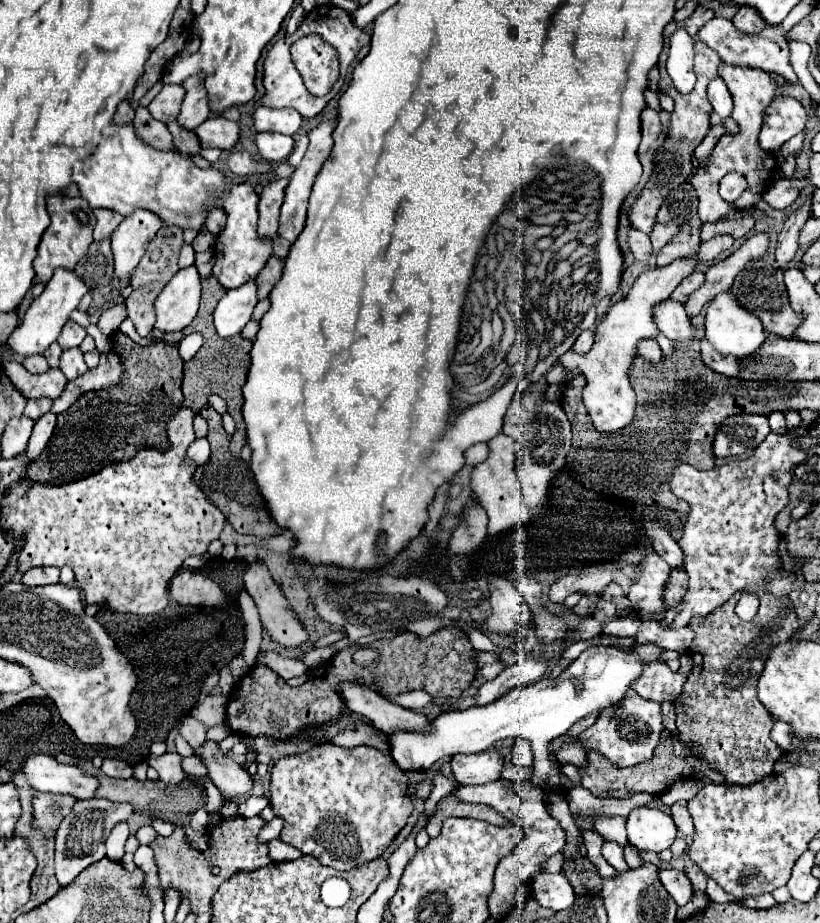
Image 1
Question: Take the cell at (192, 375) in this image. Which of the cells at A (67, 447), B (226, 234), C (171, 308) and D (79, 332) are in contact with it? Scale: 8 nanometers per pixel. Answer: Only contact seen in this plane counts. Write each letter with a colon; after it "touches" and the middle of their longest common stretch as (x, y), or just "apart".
A: touches (181, 385)
B: touches (219, 282)
C: touches (198, 304)
D: apart

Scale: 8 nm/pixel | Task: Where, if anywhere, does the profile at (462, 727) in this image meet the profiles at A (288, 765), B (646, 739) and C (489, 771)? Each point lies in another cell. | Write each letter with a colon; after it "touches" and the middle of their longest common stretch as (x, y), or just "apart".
A: touches (396, 764)
B: touches (617, 705)
C: touches (472, 753)

